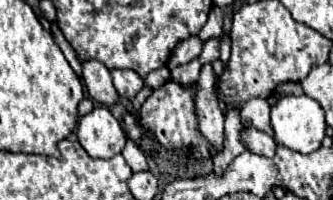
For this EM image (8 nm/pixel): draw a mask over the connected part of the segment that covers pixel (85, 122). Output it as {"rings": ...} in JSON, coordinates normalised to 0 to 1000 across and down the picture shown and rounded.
{"rings":[[[309,525],[237,585],[231,685],[243,735],[279,795],[333,795],[339,775],[363,765],[381,715],[357,605]]]}

